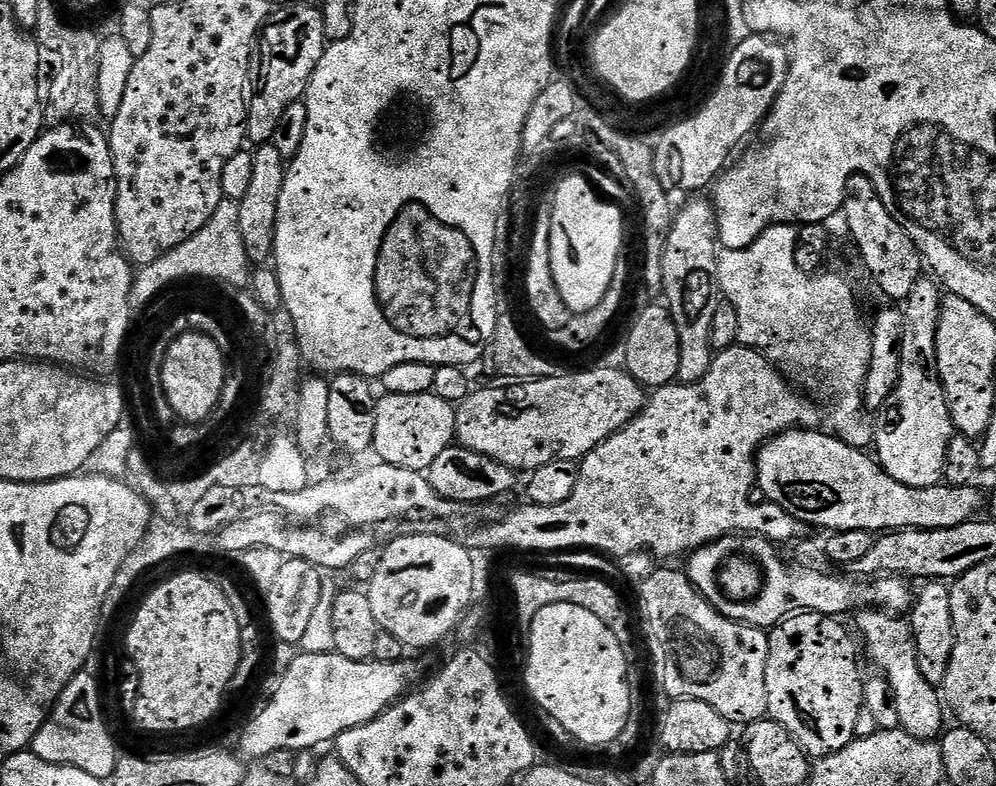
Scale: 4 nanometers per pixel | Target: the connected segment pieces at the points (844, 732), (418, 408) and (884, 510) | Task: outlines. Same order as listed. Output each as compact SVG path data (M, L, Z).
M801 610L768 632L768 716L792 735L809 758L834 754L856 739L858 714L865 708L864 680L856 661L857 641L840 623L835 616Z
M435 392L393 396L384 394L377 399L372 448L383 463L427 473L434 458L438 458L442 450L453 447L455 440L456 408L438 398Z
M789 428L787 432L778 434L772 440L769 440L767 444L763 444L760 447L760 451L756 454L756 484L759 491L760 488L764 491L763 499L769 504L782 506L782 510L794 514L794 518L798 518L802 523L807 524L809 529L828 528L824 530L827 530L829 533L841 532L842 530L866 530L873 534L883 534L889 530L907 530L909 528L953 528L973 519L979 513L976 512L980 508L979 487L970 484L966 486L950 486L943 482L929 488L902 486L902 482L894 482L894 478L890 478L890 474L886 474L884 469L880 467L879 463L867 451L852 448L846 442L839 440L835 434L825 432L824 430L813 430L810 428Z

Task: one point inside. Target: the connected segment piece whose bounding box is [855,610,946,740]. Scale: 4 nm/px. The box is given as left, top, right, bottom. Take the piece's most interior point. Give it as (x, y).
(891, 646)

